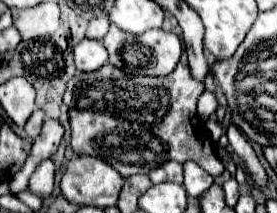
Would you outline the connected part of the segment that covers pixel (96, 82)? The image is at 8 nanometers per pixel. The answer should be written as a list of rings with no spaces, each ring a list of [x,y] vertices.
[[[111,64],[101,66],[97,72],[77,72],[63,94],[63,104],[69,106],[71,116],[71,148],[77,154],[89,154],[109,162],[125,178],[133,174],[149,174],[153,168],[169,160],[193,160],[217,178],[225,172],[225,166],[215,154],[215,142],[205,124],[197,118],[197,98],[203,94],[201,90],[203,84],[199,84],[183,64],[177,64],[175,72],[165,78],[131,76]]]

